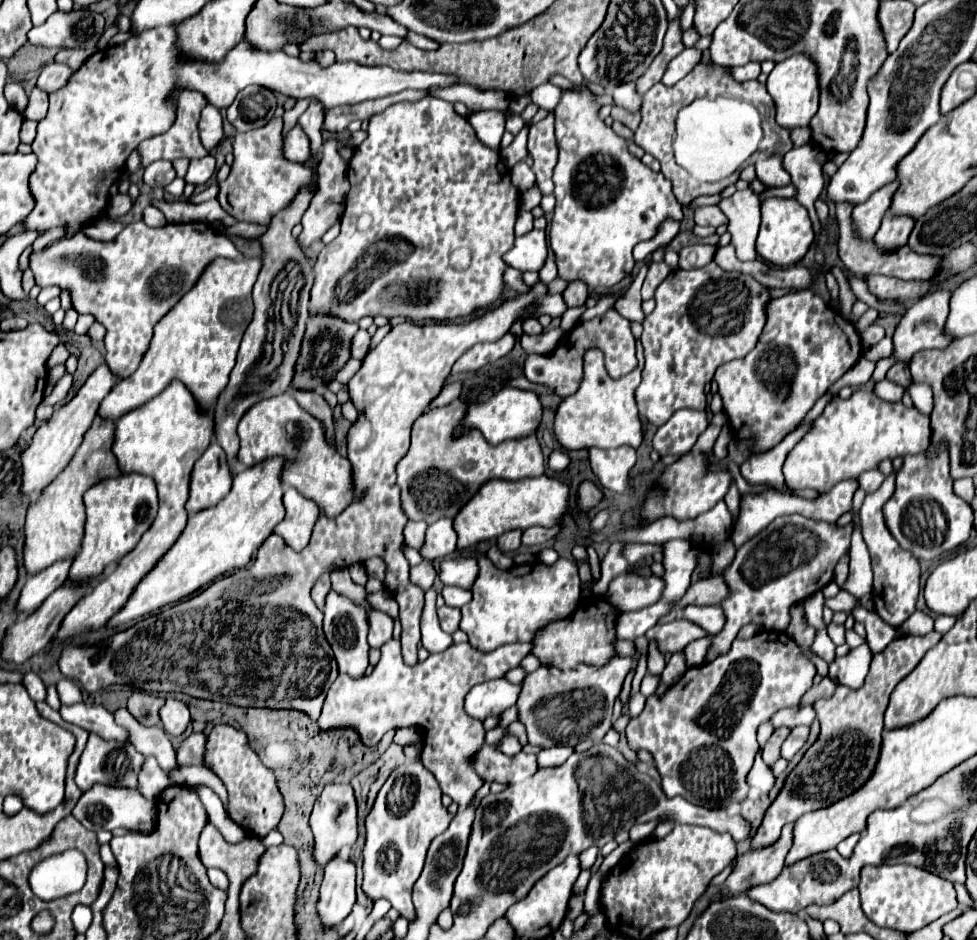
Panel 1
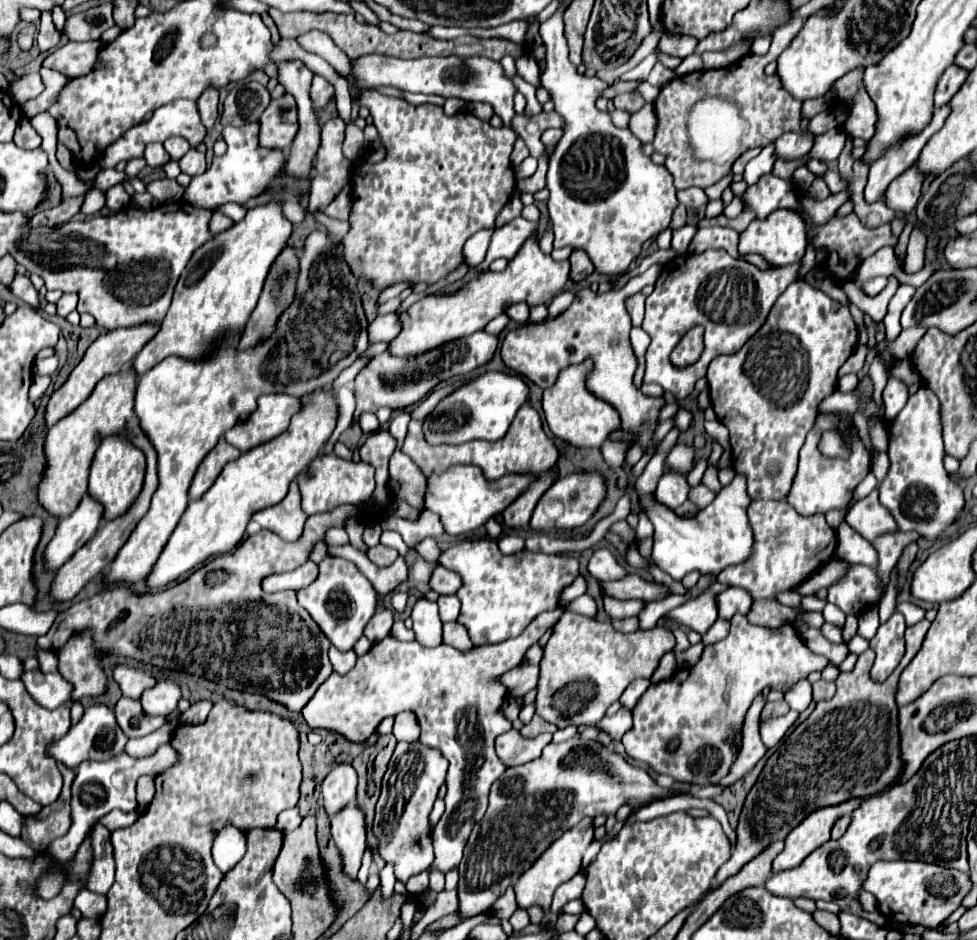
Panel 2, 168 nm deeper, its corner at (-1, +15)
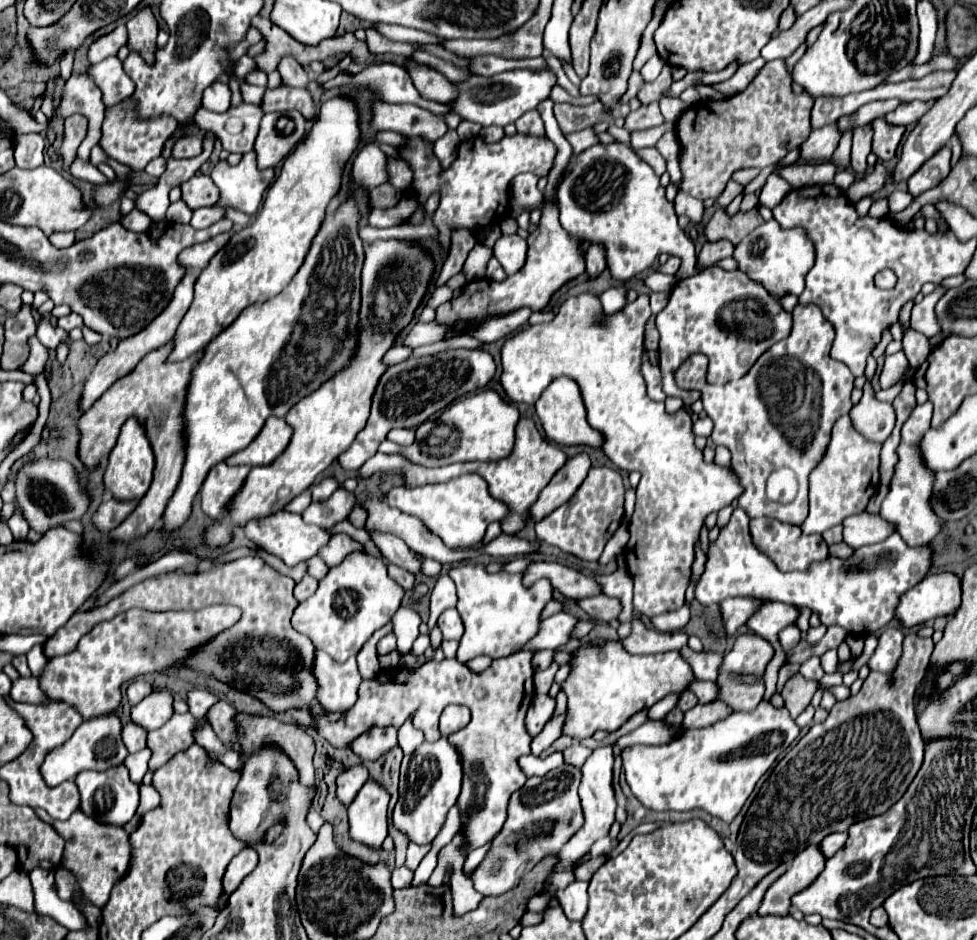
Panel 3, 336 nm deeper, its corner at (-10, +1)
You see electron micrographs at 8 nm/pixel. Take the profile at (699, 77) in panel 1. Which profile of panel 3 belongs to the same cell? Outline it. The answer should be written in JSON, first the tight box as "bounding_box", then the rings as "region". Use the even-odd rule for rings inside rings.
{"bounding_box":[677,59,813,201],"region":[[[783,59],[765,63],[763,69],[753,77],[753,81],[741,93],[717,101],[715,99],[697,101],[689,109],[685,109],[677,121],[677,137],[681,143],[679,165],[683,173],[679,189],[701,201],[717,199],[723,193],[733,171],[745,167],[759,167],[759,169],[773,167],[779,159],[783,159],[789,151],[797,149],[809,137],[811,107],[813,107],[813,99],[809,95],[791,93],[791,75]]]}

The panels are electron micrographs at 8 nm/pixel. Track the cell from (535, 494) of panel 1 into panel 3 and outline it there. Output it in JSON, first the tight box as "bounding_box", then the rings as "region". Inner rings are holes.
{"bounding_box":[387,473,509,551],"region":[[[475,473],[451,479],[447,483],[423,485],[415,489],[409,489],[405,485],[393,487],[387,493],[387,505],[425,521],[427,529],[439,535],[443,543],[455,551],[471,549],[473,545],[481,543],[487,525],[493,521],[501,521],[509,513],[509,505],[499,499],[493,499],[481,475],[475,475]]]}

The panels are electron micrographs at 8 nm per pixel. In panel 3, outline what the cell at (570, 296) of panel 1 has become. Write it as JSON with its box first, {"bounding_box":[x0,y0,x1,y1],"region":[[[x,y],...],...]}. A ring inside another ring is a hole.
{"bounding_box":[585,245,607,277],"region":[[[591,245],[585,253],[585,267],[587,267],[587,275],[589,277],[597,277],[601,275],[601,271],[607,267],[605,259],[603,259],[603,247],[595,247]]]}

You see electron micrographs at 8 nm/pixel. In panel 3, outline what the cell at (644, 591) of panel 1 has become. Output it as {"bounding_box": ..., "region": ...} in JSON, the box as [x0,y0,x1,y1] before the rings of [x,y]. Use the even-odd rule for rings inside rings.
{"bounding_box":[525,561,601,599],"region":[[[539,561],[531,563],[529,569],[525,571],[525,583],[533,583],[535,579],[549,577],[553,587],[561,591],[569,599],[585,599],[591,595],[601,595],[601,585],[593,579],[587,577],[571,567],[565,567],[561,563],[551,563],[551,561]]]}

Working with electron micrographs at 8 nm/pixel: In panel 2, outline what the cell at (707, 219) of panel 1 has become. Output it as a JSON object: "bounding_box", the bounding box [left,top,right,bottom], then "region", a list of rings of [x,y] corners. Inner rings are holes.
{"bounding_box":[676,187,708,209],"region":[[[690,187],[690,189],[682,189],[676,193],[678,201],[682,205],[686,205],[688,209],[698,209],[698,207],[704,207],[708,203],[708,197],[706,193],[700,189],[700,187]]]}

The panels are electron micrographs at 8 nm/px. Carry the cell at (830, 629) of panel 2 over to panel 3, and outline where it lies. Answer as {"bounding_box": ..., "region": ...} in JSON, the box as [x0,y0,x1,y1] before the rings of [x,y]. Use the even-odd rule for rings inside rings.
{"bounding_box":[821,649,837,673],"region":[[[829,649],[823,657],[821,657],[821,665],[825,669],[825,673],[831,673],[837,669],[837,649]]]}

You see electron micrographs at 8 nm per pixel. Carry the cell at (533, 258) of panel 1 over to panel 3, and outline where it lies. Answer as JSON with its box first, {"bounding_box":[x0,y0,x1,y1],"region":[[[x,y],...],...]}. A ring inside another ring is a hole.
{"bounding_box":[495,235,527,275],"region":[[[503,235],[495,247],[495,257],[501,263],[501,267],[505,269],[507,275],[517,273],[523,263],[525,263],[525,255],[527,255],[527,241],[521,239],[519,235]]]}

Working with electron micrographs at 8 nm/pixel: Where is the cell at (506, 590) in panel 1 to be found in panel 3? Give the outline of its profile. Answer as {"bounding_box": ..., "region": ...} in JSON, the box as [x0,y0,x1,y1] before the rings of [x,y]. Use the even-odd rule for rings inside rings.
{"bounding_box":[449,563,553,663],"region":[[[463,563],[453,567],[449,577],[457,585],[457,609],[465,625],[465,633],[457,649],[457,659],[461,663],[477,655],[499,659],[519,651],[537,635],[541,627],[541,611],[553,599],[553,585],[549,579],[539,579],[527,587],[523,583],[523,573],[487,573],[483,563]]]}

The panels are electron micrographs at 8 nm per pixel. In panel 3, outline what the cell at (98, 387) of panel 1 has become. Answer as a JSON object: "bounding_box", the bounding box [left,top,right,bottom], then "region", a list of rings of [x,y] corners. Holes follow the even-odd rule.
{"bounding_box":[79,271,199,413],"region":[[[189,271],[189,273],[181,279],[179,287],[175,289],[175,295],[173,295],[171,303],[167,305],[167,311],[163,311],[163,315],[159,315],[159,319],[155,319],[155,323],[151,323],[149,327],[145,327],[143,333],[119,341],[119,345],[117,345],[115,351],[109,351],[109,353],[105,353],[105,355],[99,359],[99,363],[95,365],[95,369],[91,371],[91,375],[89,375],[87,381],[85,381],[85,387],[83,387],[81,399],[79,399],[79,409],[81,409],[81,413],[85,413],[119,377],[125,377],[127,373],[131,373],[133,367],[135,367],[147,353],[151,353],[151,351],[155,351],[155,349],[159,349],[159,347],[163,347],[163,345],[167,345],[167,343],[171,341],[171,335],[175,335],[175,327],[179,327],[183,315],[187,313],[187,309],[189,309],[189,305],[191,305],[191,301],[193,301],[193,283],[195,283],[197,275],[199,275],[199,271]]]}

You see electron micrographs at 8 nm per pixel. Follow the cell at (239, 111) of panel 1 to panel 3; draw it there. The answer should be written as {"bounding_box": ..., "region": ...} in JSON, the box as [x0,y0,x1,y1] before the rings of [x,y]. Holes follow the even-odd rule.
{"bounding_box":[195,103,263,153],"region":[[[241,103],[225,113],[213,113],[201,107],[195,113],[195,123],[201,131],[215,131],[223,149],[229,153],[247,153],[255,145],[263,115],[263,109],[253,103]]]}

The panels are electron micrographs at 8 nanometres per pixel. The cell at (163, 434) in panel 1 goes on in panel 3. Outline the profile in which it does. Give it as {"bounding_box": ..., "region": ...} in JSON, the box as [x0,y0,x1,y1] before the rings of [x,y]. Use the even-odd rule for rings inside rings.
{"bounding_box":[161,199,365,533],"region":[[[351,199],[329,211],[307,259],[287,289],[265,303],[243,309],[239,319],[203,349],[187,385],[183,405],[185,465],[163,513],[161,529],[165,533],[177,531],[191,517],[193,499],[213,465],[245,449],[259,435],[269,415],[285,417],[295,403],[353,361],[359,349],[361,267],[365,257],[357,223],[359,211]]]}

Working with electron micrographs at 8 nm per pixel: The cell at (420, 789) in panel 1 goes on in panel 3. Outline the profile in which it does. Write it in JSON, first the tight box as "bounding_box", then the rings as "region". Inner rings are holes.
{"bounding_box":[393,739,461,842],"region":[[[447,739],[423,743],[415,753],[405,755],[401,763],[399,801],[393,809],[393,825],[412,842],[430,842],[437,837],[447,811],[455,805],[461,791],[461,763]]]}

